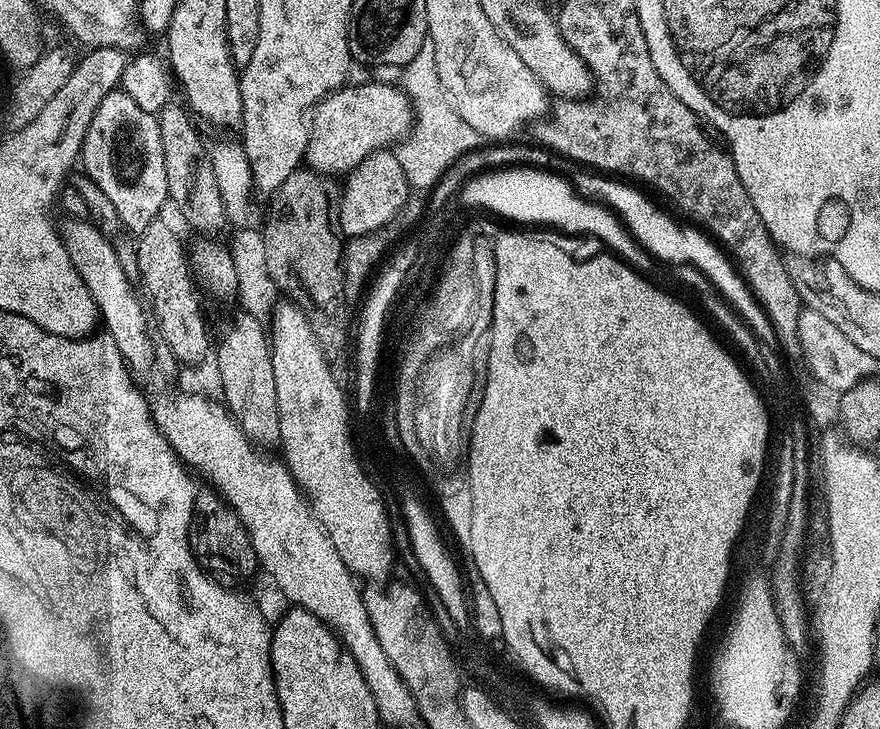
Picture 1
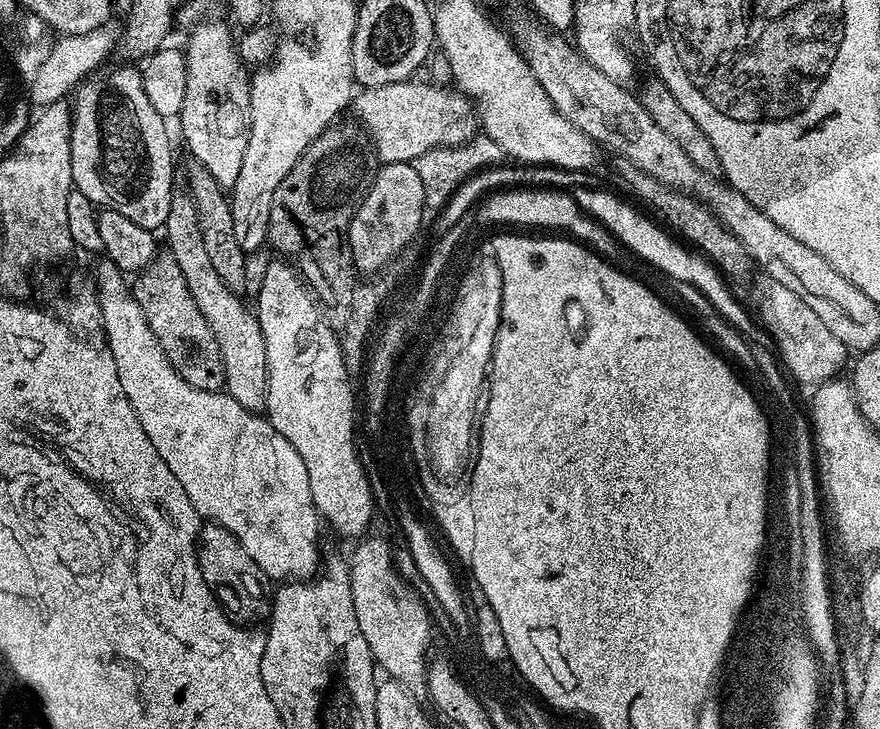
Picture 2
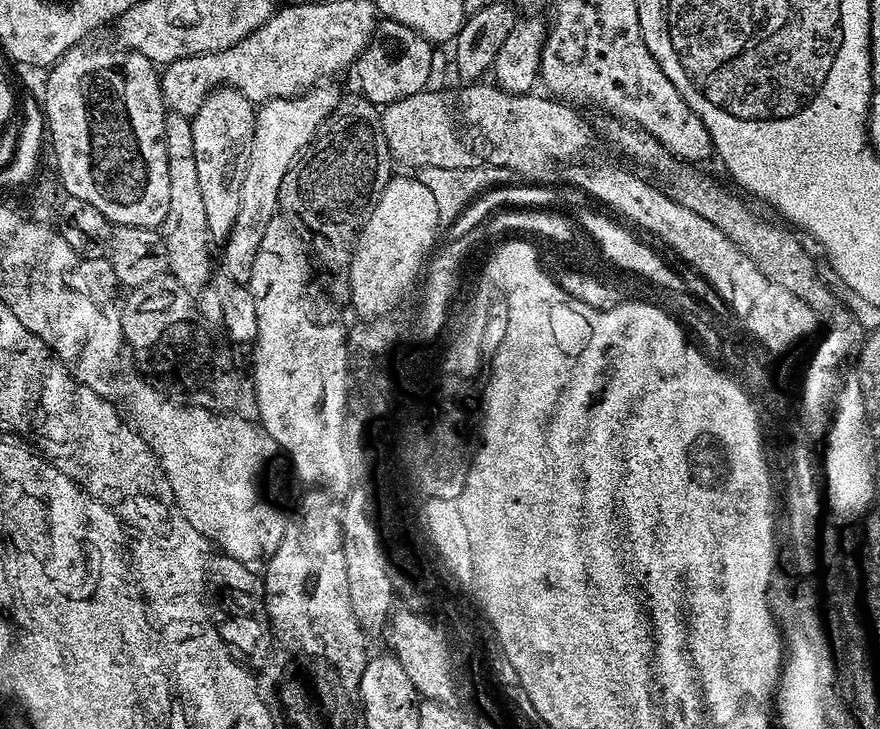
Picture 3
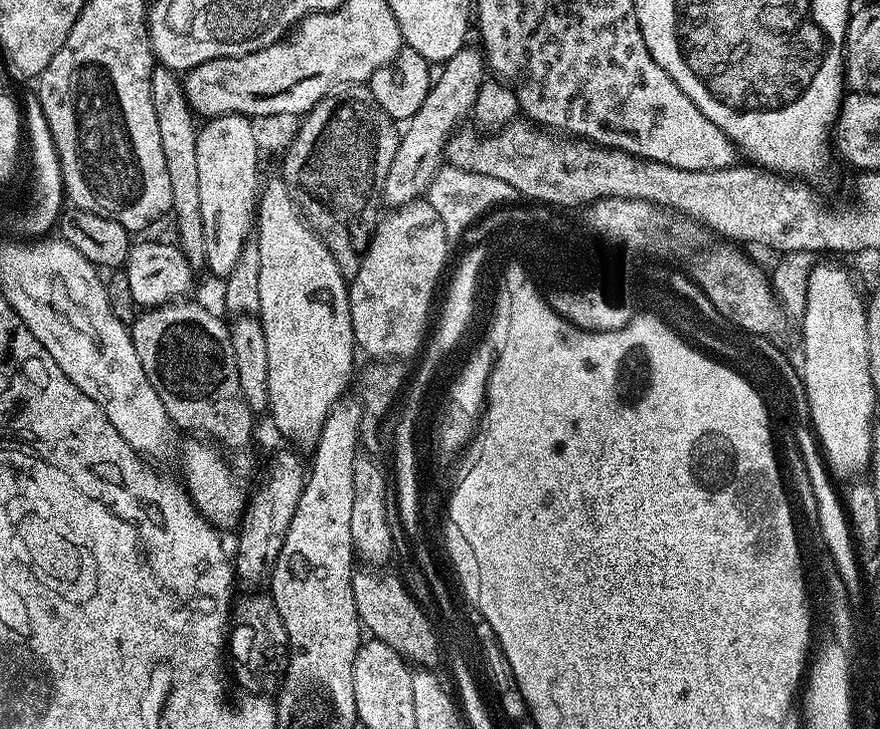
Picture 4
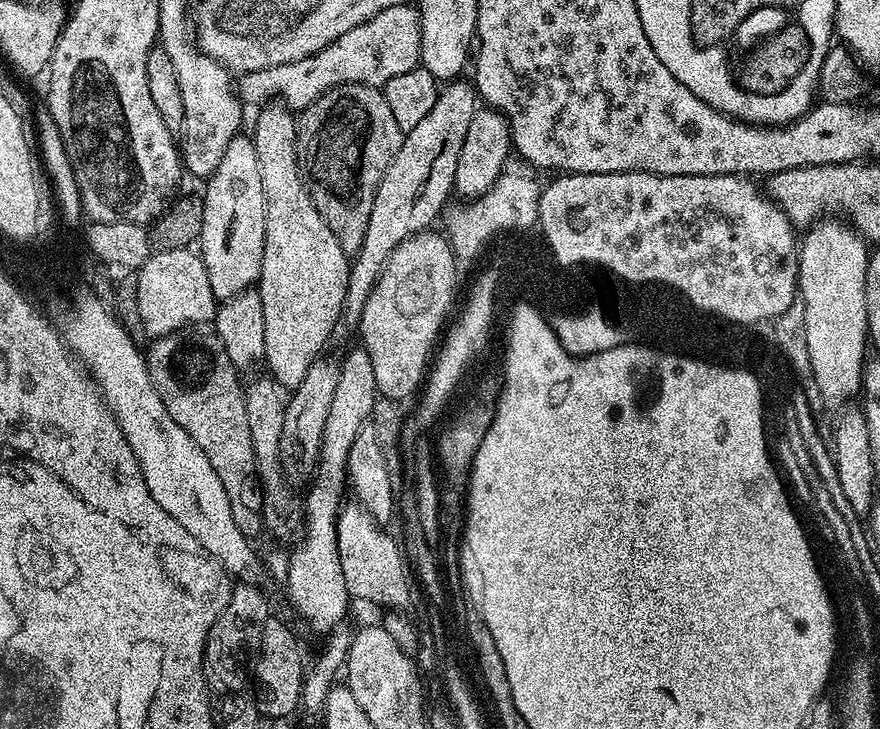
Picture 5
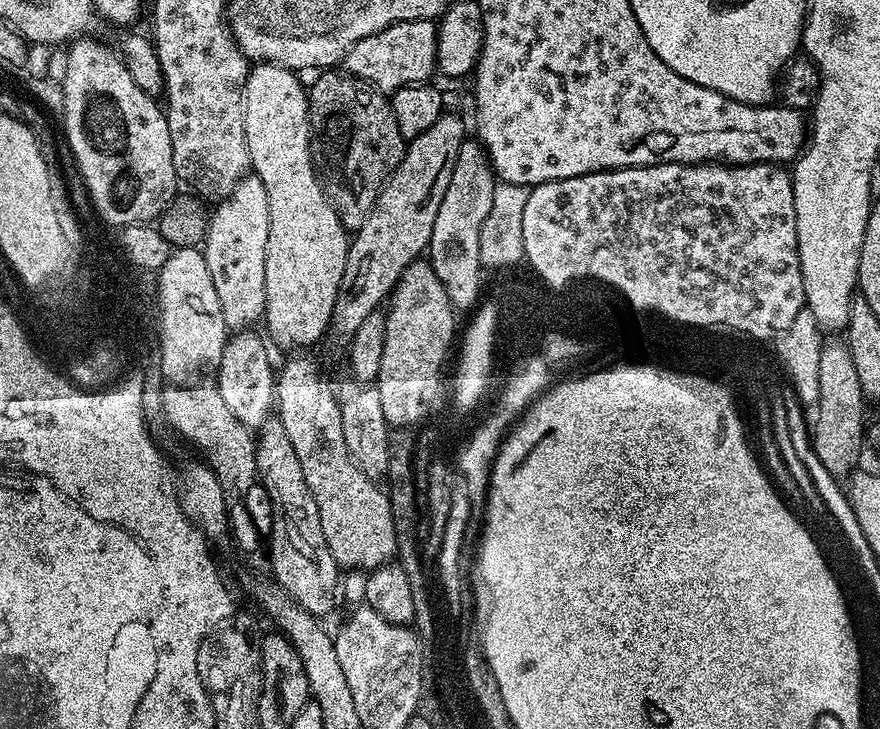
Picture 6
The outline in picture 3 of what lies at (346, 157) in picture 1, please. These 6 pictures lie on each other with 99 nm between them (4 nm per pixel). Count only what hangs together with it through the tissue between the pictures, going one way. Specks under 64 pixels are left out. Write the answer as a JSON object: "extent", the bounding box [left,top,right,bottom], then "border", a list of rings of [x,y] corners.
{"extent":[380,82,592,182],"border":[[[468,82],[464,88],[452,88],[449,92],[425,90],[410,94],[410,98],[395,100],[380,113],[382,134],[386,138],[388,153],[397,165],[405,164],[405,169],[419,170],[442,166],[446,170],[473,168],[489,164],[495,168],[511,168],[517,177],[540,182],[552,168],[555,160],[568,160],[579,152],[584,152],[592,144],[592,128],[579,116],[573,105],[547,95],[525,94],[515,96],[503,92],[495,83]]]}

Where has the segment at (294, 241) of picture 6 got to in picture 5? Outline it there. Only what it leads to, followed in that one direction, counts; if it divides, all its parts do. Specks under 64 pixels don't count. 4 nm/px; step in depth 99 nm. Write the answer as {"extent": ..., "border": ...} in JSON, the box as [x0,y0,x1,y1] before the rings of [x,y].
{"extent":[250,102,350,390],"border":[[[280,102],[269,103],[257,112],[260,113],[256,116],[256,129],[250,132],[250,139],[258,154],[264,199],[264,253],[258,281],[262,314],[266,322],[263,363],[268,364],[267,371],[281,389],[291,390],[302,382],[302,378],[306,378],[306,370],[310,370],[312,363],[321,359],[323,352],[320,351],[327,346],[328,339],[333,339],[346,298],[350,258],[342,246],[338,246],[338,238],[334,238],[330,226],[322,222],[322,214],[318,214],[304,177],[300,175],[300,168],[296,165],[297,117]]]}

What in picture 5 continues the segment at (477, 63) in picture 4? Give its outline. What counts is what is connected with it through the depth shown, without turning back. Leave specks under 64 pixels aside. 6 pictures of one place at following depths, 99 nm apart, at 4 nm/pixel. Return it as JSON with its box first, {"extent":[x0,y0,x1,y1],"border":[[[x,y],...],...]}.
{"extent":[334,83,478,341],"border":[[[445,83],[437,91],[430,114],[426,114],[426,118],[422,118],[414,130],[404,133],[398,154],[394,154],[382,182],[376,188],[370,222],[366,226],[366,238],[362,238],[362,246],[348,269],[346,298],[334,333],[337,341],[346,339],[351,332],[353,335],[359,329],[362,306],[366,306],[366,298],[370,298],[370,290],[374,290],[376,280],[393,250],[414,233],[431,229],[432,219],[443,210],[448,195],[453,195],[458,154],[462,154],[462,142],[466,142],[470,118],[474,118],[478,107],[475,87],[471,83],[460,83]]]}

